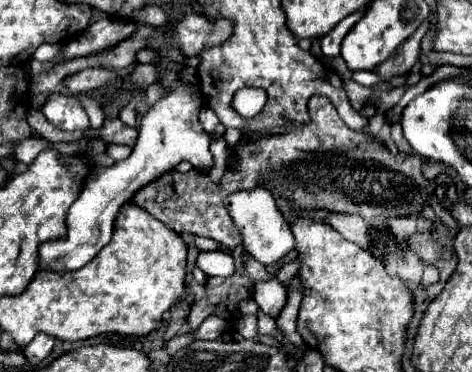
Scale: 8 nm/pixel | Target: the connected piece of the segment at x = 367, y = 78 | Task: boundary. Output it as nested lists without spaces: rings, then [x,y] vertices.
[[[360,71],[360,73],[352,73],[352,79],[360,85],[366,85],[366,87],[372,87],[376,83],[380,83],[380,77],[374,73],[374,71]]]

